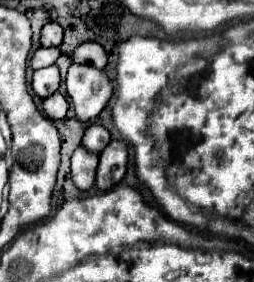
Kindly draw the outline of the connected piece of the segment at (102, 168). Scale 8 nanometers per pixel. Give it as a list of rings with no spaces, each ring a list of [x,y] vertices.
[[[111,140],[111,144],[99,156],[97,168],[97,188],[101,192],[117,186],[127,170],[127,146],[121,140]]]

